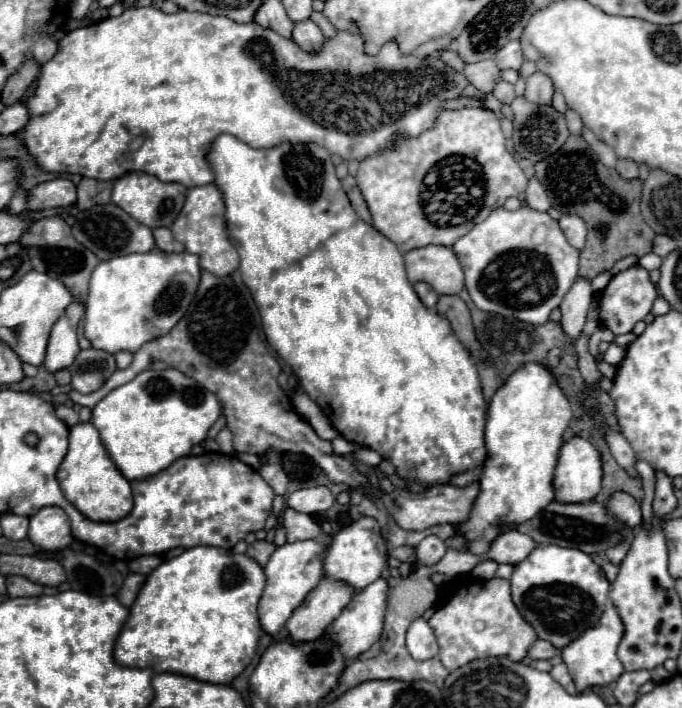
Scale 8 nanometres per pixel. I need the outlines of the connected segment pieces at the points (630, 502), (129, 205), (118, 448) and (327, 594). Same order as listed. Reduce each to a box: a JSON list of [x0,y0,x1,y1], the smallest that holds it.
[[609,493,643,529],[111,171,187,229],[91,369,221,479],[287,577,355,641]]

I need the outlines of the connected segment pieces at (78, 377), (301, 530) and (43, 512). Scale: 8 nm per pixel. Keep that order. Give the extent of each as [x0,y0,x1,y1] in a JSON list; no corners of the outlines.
[[69,349,115,393],[283,507,331,543],[29,507,71,551]]

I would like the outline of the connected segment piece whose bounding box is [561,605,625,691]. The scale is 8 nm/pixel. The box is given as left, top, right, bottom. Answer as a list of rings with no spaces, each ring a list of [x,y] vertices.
[[[607,607],[607,611],[603,611],[599,623],[595,627],[591,627],[591,631],[583,631],[583,635],[579,635],[579,639],[575,639],[575,643],[569,643],[567,647],[563,647],[561,657],[575,681],[577,691],[583,691],[585,687],[591,685],[607,685],[613,683],[625,669],[617,657],[617,647],[623,639],[623,621],[619,619],[619,613],[615,611],[615,607]]]

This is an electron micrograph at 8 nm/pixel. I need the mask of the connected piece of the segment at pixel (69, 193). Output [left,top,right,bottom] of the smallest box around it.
[27,179,77,211]

